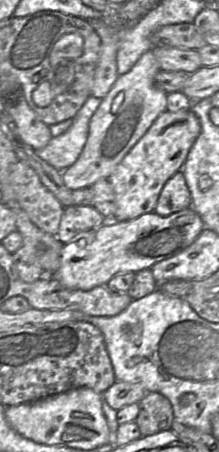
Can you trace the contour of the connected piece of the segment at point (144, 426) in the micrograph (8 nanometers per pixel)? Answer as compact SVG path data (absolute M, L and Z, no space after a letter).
M147 392L139 402L140 411L136 418L141 436L149 436L170 430L174 421L171 402L158 392Z

